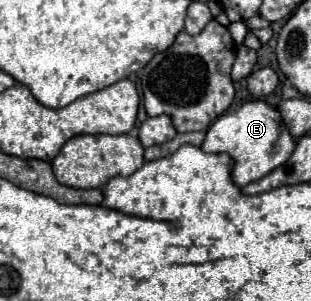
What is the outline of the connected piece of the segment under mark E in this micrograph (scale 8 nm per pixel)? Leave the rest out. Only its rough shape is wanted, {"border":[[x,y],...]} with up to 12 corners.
{"border":[[261,100],[219,116],[201,144],[235,186],[285,164],[295,140]]}

